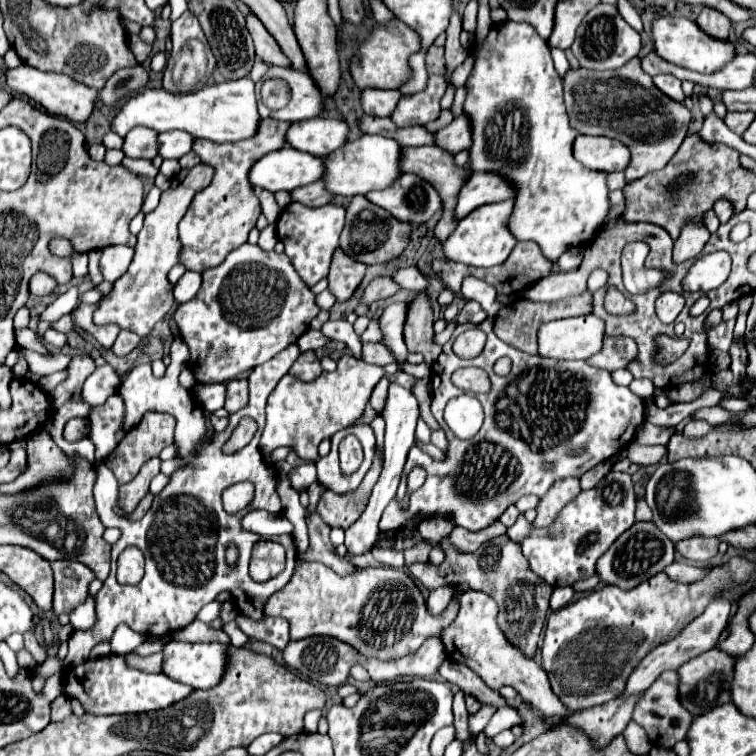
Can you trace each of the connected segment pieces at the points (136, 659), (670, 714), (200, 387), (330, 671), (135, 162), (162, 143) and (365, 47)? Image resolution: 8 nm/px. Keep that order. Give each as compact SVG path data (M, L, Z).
M128 653L124 655L128 665L136 665L138 669L146 671L146 673L160 673L162 671L162 653L154 653L154 655L148 655L148 657L140 657L140 655L134 655L134 653Z
M664 671L638 699L636 707L634 707L634 715L632 719L644 727L644 731L648 733L648 739L652 745L664 745L668 749L672 749L678 741L682 741L688 733L688 725L692 723L692 715L688 711L684 711L684 707L680 705L678 697L676 697L676 671Z
M196 383L192 387L192 391L198 397L198 403L202 405L202 409L214 413L216 409L220 409L224 405L224 397L226 397L226 385L224 383Z
M308 637L300 641L290 641L290 645L284 649L284 661L300 671L304 677L328 685L328 687L338 687L344 685L350 677L350 667L360 663L360 653L350 647L348 643L342 643L334 637Z
M124 157L122 159L122 165L128 169L128 171L132 171L134 175L138 175L138 177L142 177L142 175L146 175L146 177L156 177L158 175L158 169L148 161L148 159L128 159L128 157Z
M168 131L158 135L158 155L162 159L180 159L192 149L194 137L188 137L188 133L180 131Z
M398 19L386 21L386 23L374 23L370 35L364 39L364 43L358 47L358 61L350 65L350 75L354 83L360 89L376 87L376 89L398 89L402 81L408 79L408 57L420 47L420 41L408 25L404 25Z

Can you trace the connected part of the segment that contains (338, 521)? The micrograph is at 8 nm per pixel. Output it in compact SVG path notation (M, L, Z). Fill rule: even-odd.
M376 455L368 475L364 477L356 493L336 495L332 491L324 491L318 501L318 513L322 515L322 519L328 521L330 527L348 529L348 525L352 525L360 517L360 513L366 509L366 501L370 497L372 485L380 477L380 469L382 469L382 459Z

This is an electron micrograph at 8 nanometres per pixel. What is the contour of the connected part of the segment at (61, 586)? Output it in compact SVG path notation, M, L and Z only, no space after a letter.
M52 561L54 569L54 615L70 613L74 605L84 603L88 595L88 585L96 577L86 565L78 561Z

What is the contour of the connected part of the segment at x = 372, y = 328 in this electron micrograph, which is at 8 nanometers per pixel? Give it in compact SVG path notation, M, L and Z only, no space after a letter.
M374 317L368 325L368 329L364 331L364 335L360 337L360 341L366 343L366 341L372 341L372 343L382 343L384 341L384 335L380 331L380 317Z

